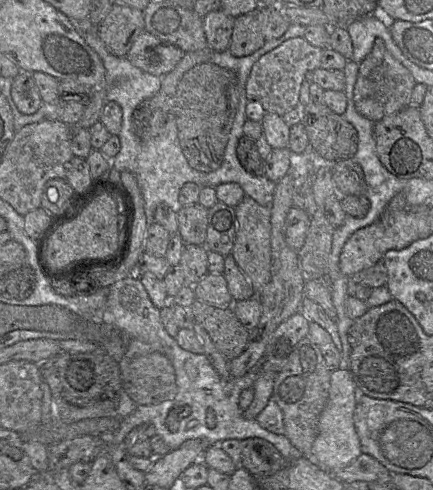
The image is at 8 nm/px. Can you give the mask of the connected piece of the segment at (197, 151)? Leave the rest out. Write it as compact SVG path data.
M205 62L184 74L173 98L173 117L183 155L191 166L205 172L219 167L238 107L239 81L234 71Z

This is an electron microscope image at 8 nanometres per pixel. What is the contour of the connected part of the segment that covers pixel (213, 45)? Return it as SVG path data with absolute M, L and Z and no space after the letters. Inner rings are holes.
M221 9L212 11L203 17L207 45L214 52L228 50L234 21L234 17L227 15Z

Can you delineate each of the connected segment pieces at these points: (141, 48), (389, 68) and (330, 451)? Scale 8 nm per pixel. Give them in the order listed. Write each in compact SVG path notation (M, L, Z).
M143 31L132 44L126 58L135 67L163 77L178 65L185 54L179 47Z
M377 38L371 52L359 63L357 79L353 90L356 111L376 123L410 106L410 97L416 81L410 71L387 50L383 39Z
M338 368L331 371L329 399L319 418L317 436L309 457L330 473L340 471L362 453L353 418L356 406L355 387L350 370Z

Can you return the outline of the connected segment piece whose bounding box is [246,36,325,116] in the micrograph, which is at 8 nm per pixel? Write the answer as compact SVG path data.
M304 36L294 37L264 54L252 67L246 83L248 100L258 101L266 110L283 116L289 110L300 107L299 95L307 74L320 67L325 48L310 44Z

